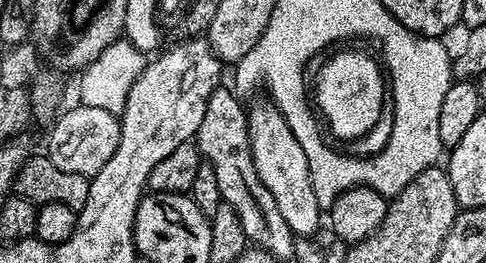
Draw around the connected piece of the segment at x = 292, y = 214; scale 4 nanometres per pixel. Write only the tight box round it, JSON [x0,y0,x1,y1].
[248,99,322,237]

